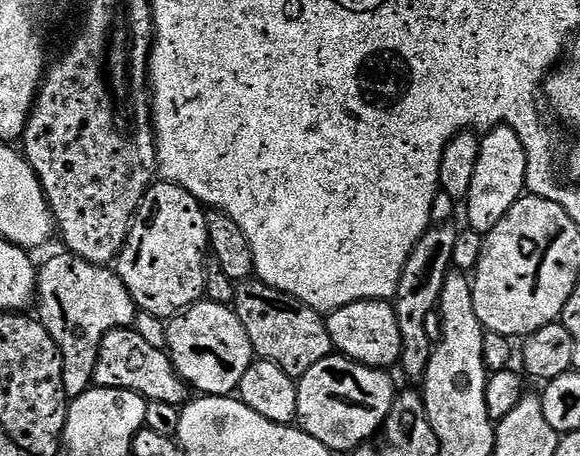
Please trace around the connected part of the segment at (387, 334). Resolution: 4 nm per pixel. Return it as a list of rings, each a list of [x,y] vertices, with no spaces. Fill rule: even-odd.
[[[368,299],[343,305],[343,309],[328,312],[325,324],[331,333],[334,348],[348,359],[382,369],[393,369],[400,364],[399,321],[393,312],[392,302]]]

